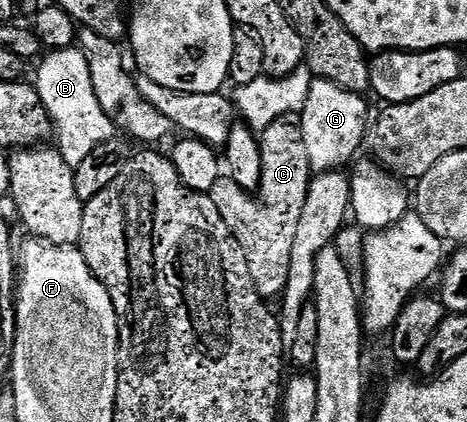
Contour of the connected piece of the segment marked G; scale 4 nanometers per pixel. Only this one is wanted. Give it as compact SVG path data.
M332 79L312 80L309 87L309 99L305 99L305 107L301 111L301 124L305 135L305 147L309 150L309 163L316 174L333 173L350 166L356 160L355 152L362 145L364 148L365 138L369 133L369 117L367 121L367 105L363 100L364 98L360 94L343 89Z

